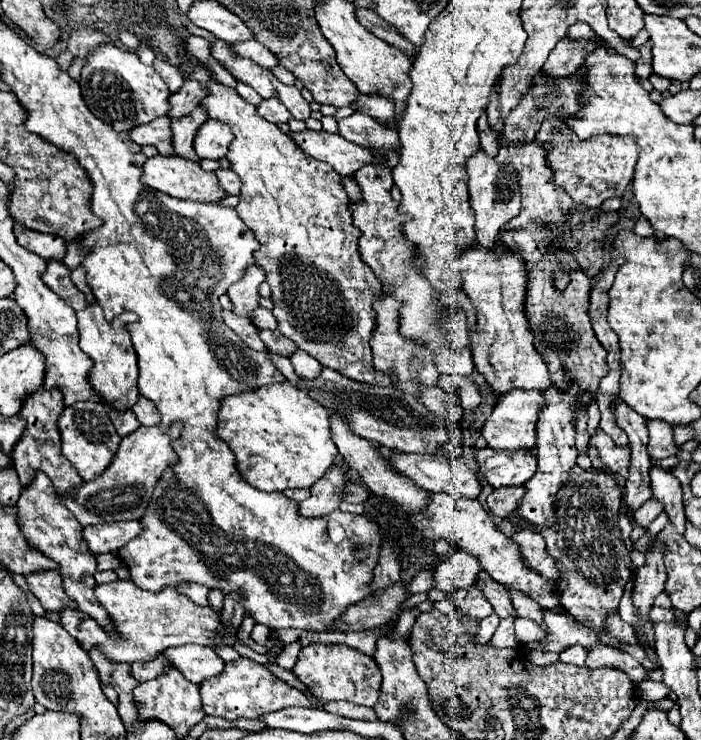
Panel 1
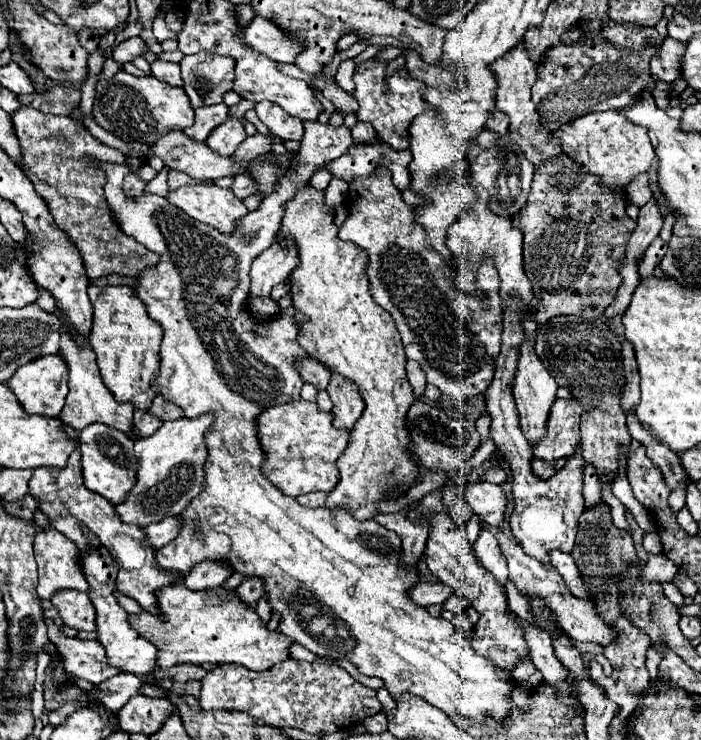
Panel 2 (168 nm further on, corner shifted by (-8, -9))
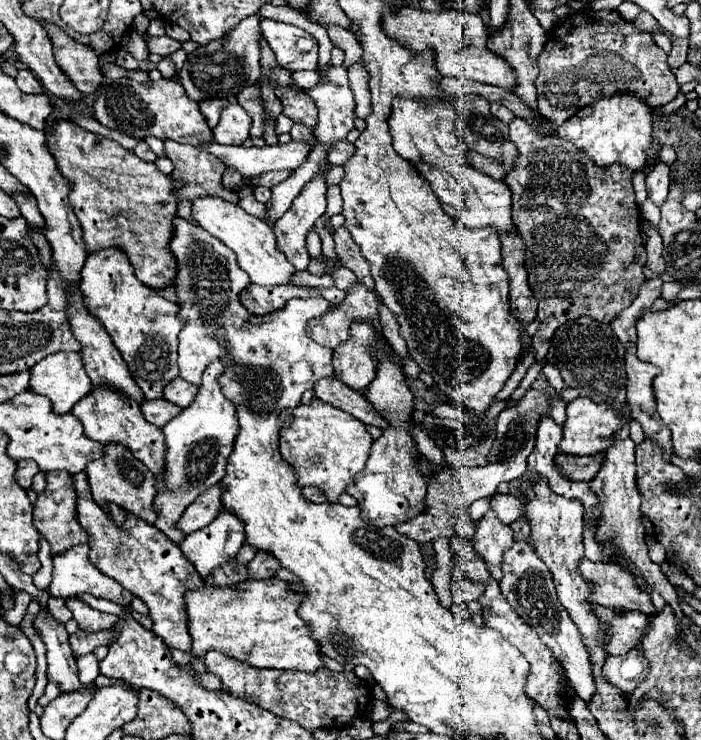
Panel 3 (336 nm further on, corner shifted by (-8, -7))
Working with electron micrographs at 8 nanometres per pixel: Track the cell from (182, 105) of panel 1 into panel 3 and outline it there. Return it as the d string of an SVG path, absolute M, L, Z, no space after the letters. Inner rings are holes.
M248 16L244 18L230 34L226 34L222 40L210 42L206 46L196 48L192 54L188 54L186 64L182 66L178 80L184 86L186 94L194 102L202 102L208 98L226 98L230 94L240 92L240 88L252 86L260 78L260 46L258 46L258 28L260 16Z

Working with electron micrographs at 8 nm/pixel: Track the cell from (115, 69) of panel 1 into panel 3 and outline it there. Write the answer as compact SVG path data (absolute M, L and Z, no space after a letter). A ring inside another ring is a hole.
M118 78L110 84L102 84L100 90L96 92L94 98L94 116L102 126L120 130L122 134L128 134L132 138L140 138L144 140L146 136L156 136L160 140L176 140L180 144L192 144L198 146L202 142L210 142L212 140L212 130L206 124L206 118L202 116L200 108L196 102L192 102L182 84L178 80L158 80L158 82L136 82L132 78Z

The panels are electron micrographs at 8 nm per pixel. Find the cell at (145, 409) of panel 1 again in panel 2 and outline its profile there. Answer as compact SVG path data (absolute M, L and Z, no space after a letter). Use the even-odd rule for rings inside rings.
M158 394L152 402L152 408L150 408L152 414L160 416L162 420L176 420L176 418L182 418L184 410L180 406L176 406L174 402L170 402L168 398L164 398L162 394Z

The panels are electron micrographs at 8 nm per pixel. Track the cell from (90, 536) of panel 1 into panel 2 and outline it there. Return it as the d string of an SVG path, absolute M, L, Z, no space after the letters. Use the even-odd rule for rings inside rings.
M176 514L176 516L164 518L162 522L146 526L144 532L146 532L148 542L154 546L154 550L160 550L162 546L166 546L168 542L172 542L178 536L180 528L182 528L182 516Z

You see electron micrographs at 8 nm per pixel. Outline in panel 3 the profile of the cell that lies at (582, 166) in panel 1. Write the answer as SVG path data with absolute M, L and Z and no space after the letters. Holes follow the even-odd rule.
M634 96L600 98L590 106L584 106L570 120L556 128L556 136L570 140L598 166L622 164L630 170L640 170L646 164L646 150L652 142L652 110Z

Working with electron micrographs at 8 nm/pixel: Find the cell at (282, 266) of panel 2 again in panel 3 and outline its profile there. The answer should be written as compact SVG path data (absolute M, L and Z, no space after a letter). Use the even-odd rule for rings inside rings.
M324 172L318 174L314 180L310 180L302 192L294 198L292 208L274 224L274 234L276 234L276 248L288 256L288 262L296 270L306 270L308 266L308 250L306 250L306 234L314 228L314 222L326 212L326 184L324 184Z

